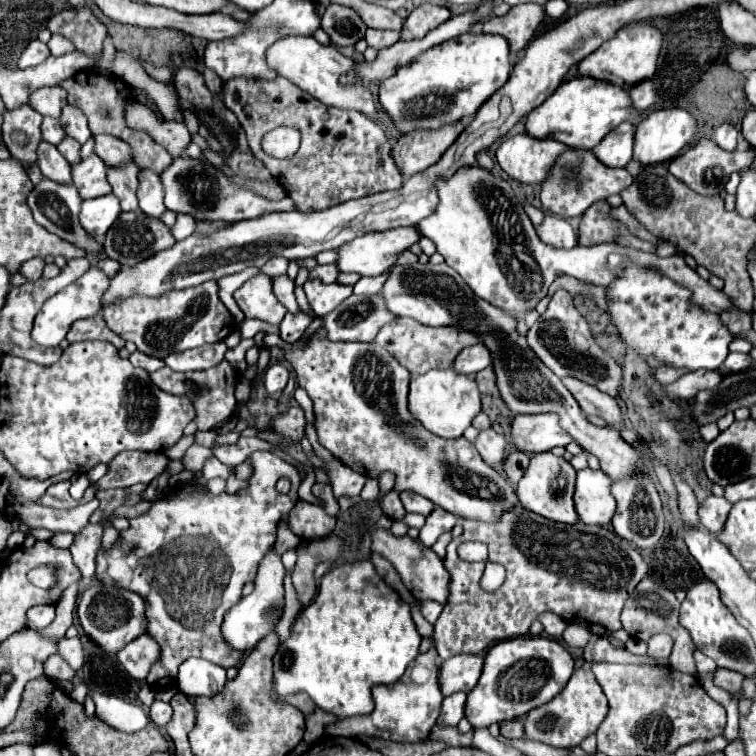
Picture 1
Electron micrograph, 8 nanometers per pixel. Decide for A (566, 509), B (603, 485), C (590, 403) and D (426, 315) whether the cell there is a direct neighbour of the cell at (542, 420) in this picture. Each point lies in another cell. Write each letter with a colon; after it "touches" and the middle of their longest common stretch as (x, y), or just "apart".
A: touches (541, 451)
B: apart
C: apart
D: touches (548, 412)

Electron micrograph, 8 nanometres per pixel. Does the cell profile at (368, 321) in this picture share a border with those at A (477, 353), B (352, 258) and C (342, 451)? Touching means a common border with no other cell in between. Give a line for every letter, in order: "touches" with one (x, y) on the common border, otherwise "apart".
A: apart
B: apart
C: touches (342, 340)

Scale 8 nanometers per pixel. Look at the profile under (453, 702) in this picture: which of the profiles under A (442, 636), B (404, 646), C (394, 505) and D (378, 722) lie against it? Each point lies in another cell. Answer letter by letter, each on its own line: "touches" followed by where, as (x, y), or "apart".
A: apart
B: apart
C: apart
D: touches (439, 711)

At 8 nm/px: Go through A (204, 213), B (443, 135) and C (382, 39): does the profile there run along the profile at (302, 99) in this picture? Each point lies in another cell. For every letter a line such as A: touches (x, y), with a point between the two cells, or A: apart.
A: touches (292, 200)
B: touches (394, 162)
C: apart

